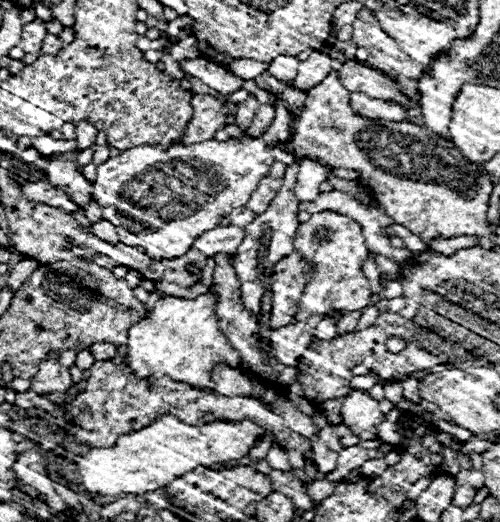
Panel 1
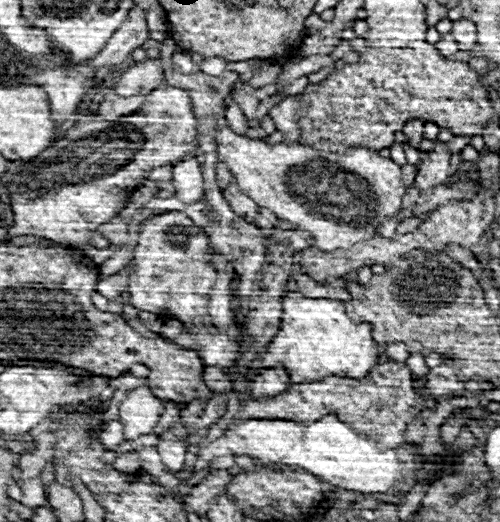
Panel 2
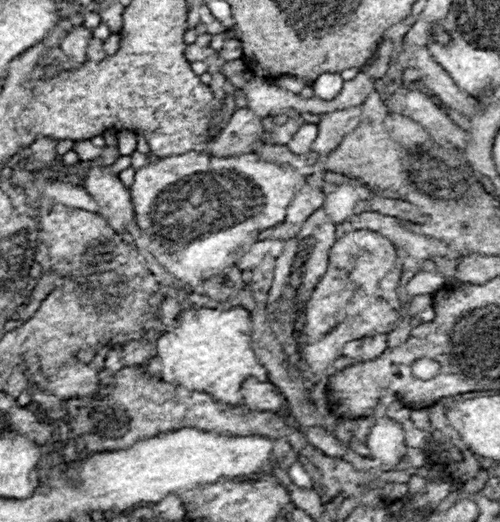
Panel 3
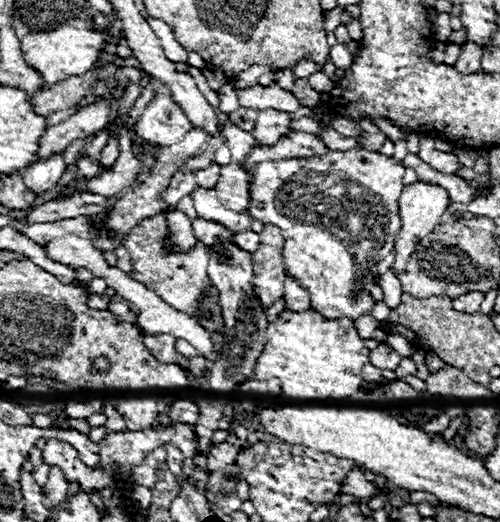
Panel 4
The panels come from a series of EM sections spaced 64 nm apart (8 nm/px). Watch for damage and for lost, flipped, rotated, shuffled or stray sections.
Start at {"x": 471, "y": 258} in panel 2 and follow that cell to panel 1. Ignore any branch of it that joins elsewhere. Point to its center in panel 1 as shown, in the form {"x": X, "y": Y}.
{"x": 21, "y": 271}

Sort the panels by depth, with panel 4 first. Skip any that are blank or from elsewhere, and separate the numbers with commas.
4, 3, 1, 2

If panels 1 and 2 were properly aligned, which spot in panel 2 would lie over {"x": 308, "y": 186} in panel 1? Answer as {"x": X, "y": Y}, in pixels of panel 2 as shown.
{"x": 191, "y": 186}

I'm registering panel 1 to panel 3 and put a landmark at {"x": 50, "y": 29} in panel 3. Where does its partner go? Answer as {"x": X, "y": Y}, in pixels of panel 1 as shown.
{"x": 3, "y": 27}

